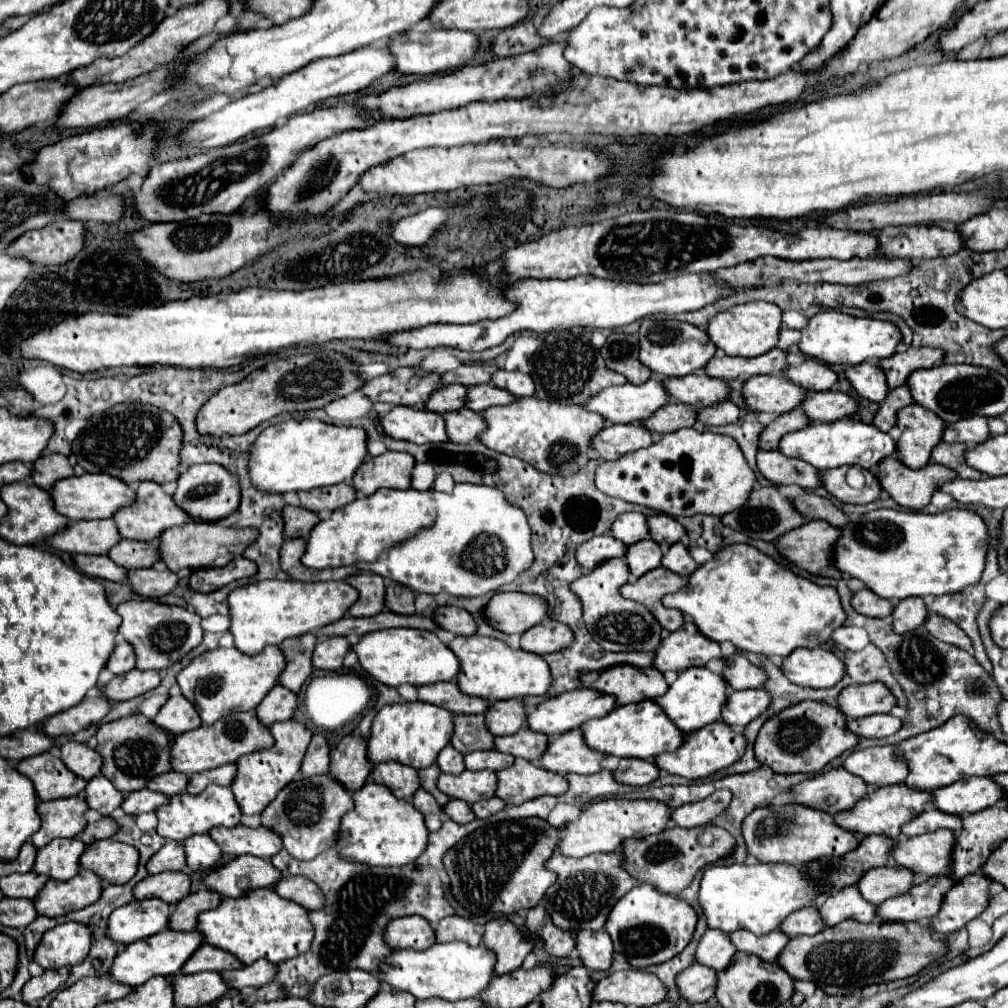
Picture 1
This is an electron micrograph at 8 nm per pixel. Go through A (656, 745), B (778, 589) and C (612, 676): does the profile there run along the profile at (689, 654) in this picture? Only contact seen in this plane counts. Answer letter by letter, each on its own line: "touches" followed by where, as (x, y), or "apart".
A: apart
B: touches (700, 630)
C: touches (657, 669)

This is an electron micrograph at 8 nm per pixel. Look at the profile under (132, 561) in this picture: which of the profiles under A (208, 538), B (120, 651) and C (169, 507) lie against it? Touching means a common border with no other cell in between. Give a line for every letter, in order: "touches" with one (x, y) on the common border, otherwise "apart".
A: touches (159, 551)
B: apart
C: touches (139, 540)

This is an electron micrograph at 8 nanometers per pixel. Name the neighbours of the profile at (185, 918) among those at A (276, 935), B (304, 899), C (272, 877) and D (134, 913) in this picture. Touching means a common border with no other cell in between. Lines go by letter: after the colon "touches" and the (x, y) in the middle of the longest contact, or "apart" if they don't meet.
A: touches (205, 911)
B: apart
C: touches (215, 890)
D: touches (170, 916)

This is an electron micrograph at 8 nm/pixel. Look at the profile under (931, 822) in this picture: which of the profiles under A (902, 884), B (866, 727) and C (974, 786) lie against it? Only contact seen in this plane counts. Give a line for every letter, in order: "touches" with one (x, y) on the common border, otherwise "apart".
A: apart
B: apart
C: touches (946, 812)

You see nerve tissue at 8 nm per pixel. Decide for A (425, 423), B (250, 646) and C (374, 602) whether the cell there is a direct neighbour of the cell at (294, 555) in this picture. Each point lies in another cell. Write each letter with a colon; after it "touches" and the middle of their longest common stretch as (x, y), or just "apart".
A: apart
B: touches (317, 581)
C: touches (352, 575)

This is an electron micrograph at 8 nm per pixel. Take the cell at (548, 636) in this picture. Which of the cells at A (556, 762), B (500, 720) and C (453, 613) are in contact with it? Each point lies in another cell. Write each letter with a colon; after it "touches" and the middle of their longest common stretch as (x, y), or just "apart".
A: apart
B: apart
C: apart

